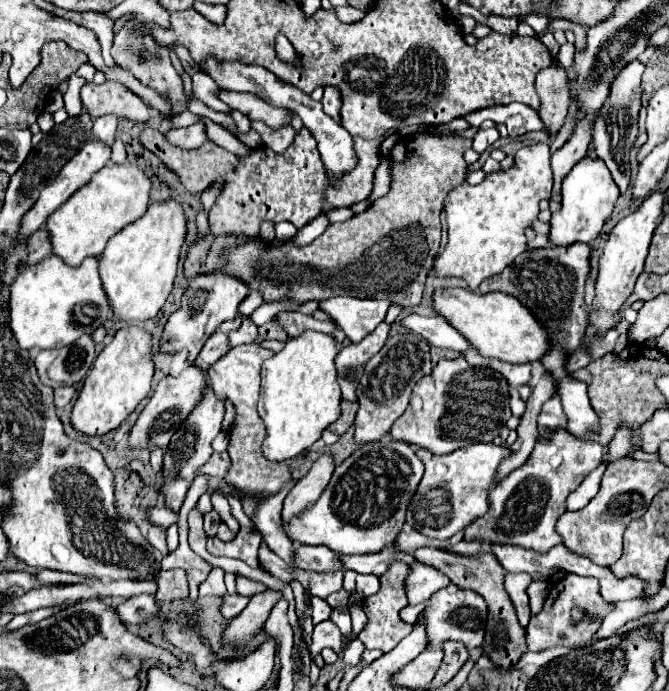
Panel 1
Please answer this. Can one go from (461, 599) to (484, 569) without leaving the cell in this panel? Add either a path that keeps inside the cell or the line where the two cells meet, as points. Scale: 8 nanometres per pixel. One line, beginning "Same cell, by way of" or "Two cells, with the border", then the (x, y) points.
Two cells, with the border (450, 583), (456, 584), (459, 588), (477, 592), (487, 603), (486, 632), (481, 646)

